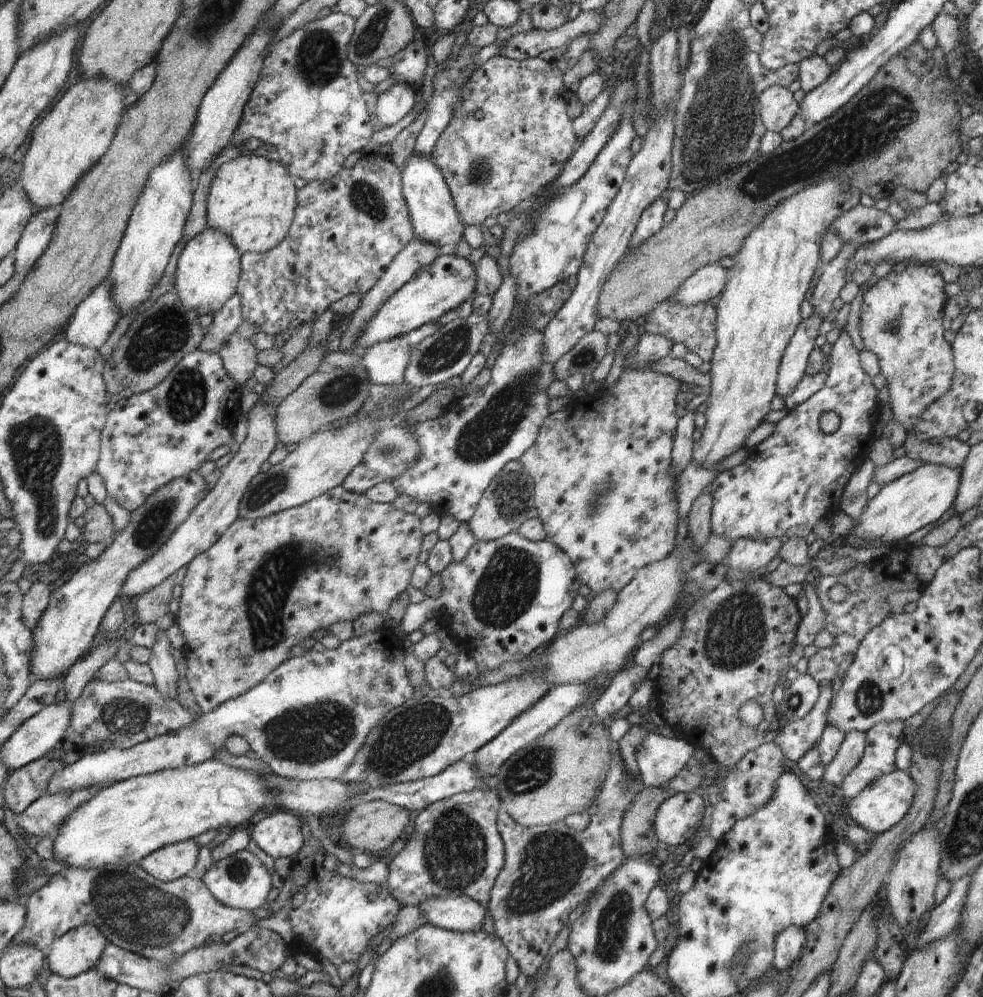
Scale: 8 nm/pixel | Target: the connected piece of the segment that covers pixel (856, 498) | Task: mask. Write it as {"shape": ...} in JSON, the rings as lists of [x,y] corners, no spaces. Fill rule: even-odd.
{"shape":[[[867,458],[853,472],[845,486],[841,501],[837,510],[844,510],[852,520],[856,520],[866,508],[867,486],[873,478],[875,464]]]}

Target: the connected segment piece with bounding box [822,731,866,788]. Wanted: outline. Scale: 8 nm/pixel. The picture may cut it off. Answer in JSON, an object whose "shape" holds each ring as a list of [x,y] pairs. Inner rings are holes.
{"shape":[[[852,731],[845,733],[844,742],[842,742],[838,754],[829,765],[825,765],[825,771],[822,780],[825,784],[833,784],[836,788],[841,786],[841,782],[852,772],[853,768],[858,766],[859,760],[865,754],[866,733]]]}

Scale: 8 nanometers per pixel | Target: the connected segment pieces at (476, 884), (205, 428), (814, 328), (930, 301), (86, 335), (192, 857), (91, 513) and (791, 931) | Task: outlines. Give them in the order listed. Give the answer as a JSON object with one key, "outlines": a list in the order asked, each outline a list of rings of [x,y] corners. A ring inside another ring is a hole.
{"outlines":[[[[488,787],[461,792],[436,801],[413,816],[411,830],[406,834],[406,846],[387,861],[389,877],[386,887],[399,902],[400,908],[418,907],[431,897],[459,896],[473,898],[487,908],[493,884],[505,863],[505,846],[497,829],[497,814],[502,804],[495,792],[496,789]]],[[[200,350],[188,353],[158,386],[140,394],[133,394],[127,399],[117,398],[116,407],[108,412],[105,427],[101,432],[99,461],[95,470],[104,480],[107,496],[113,498],[127,511],[135,511],[146,502],[148,496],[167,485],[170,481],[186,476],[190,471],[198,471],[216,448],[220,448],[224,444],[232,444],[234,426],[243,412],[241,408],[242,401],[241,392],[238,391],[237,384],[232,380],[232,377],[225,371],[220,355],[218,353],[205,353]]],[[[814,314],[797,326],[781,358],[777,372],[776,394],[789,397],[805,375],[810,353],[815,349],[815,338],[819,335],[823,320]]],[[[909,264],[900,273],[890,271],[863,296],[860,336],[864,348],[878,356],[888,381],[893,420],[907,430],[930,403],[948,392],[954,372],[951,344],[944,339],[943,308],[947,296],[937,267]]],[[[106,280],[76,307],[63,330],[64,338],[70,344],[98,351],[106,344],[119,319],[120,314]]],[[[190,839],[159,848],[138,865],[154,878],[167,883],[188,877],[188,872],[196,866],[198,855],[199,844]]],[[[93,505],[85,511],[83,517],[85,526],[82,535],[89,543],[104,542],[108,546],[114,540],[116,530],[104,505]]],[[[789,926],[784,929],[775,942],[775,957],[773,958],[774,970],[779,973],[788,970],[792,972],[796,959],[804,948],[806,935],[803,928]]]]}

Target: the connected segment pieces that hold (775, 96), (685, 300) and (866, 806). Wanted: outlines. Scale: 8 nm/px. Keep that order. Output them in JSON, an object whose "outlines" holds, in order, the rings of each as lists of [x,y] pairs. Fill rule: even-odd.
{"outlines":[[[[768,87],[759,96],[761,119],[766,130],[780,132],[797,115],[799,102],[786,87]]],[[[716,263],[699,268],[685,280],[674,298],[683,305],[694,306],[701,302],[715,302],[729,281],[729,269]]],[[[896,769],[893,773],[878,777],[868,787],[862,789],[846,806],[848,816],[856,824],[872,834],[879,835],[896,826],[906,816],[915,793],[915,782],[906,771]]]]}

